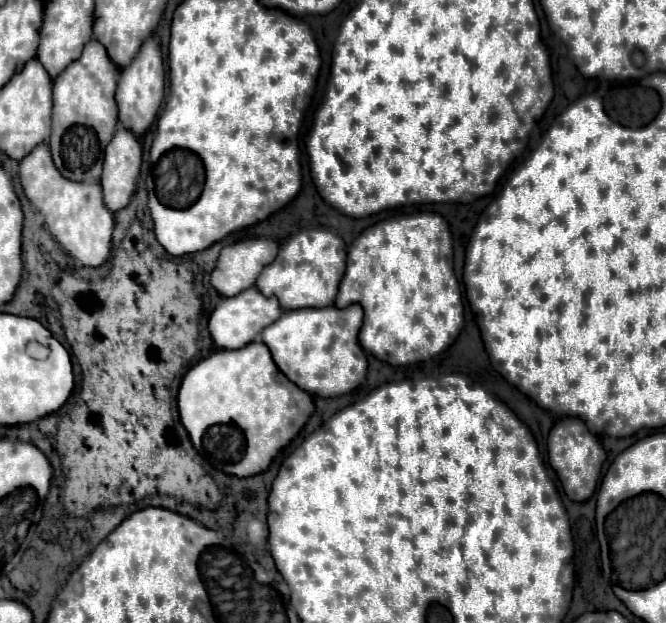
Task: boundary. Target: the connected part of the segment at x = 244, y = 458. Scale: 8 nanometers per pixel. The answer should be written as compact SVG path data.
M252 341L250 345L236 351L220 349L194 365L182 379L178 391L178 411L182 425L204 459L210 459L214 467L228 475L250 477L266 471L278 451L298 435L308 417L314 413L314 401L310 393L292 383L276 367L270 349L262 341Z

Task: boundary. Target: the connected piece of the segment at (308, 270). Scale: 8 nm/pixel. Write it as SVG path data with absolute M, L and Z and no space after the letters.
M306 229L290 237L282 245L282 253L270 263L262 277L258 277L258 289L266 293L266 297L278 297L282 301L282 309L302 309L302 307L318 307L332 305L338 293L338 283L346 269L346 245L344 241L328 229Z

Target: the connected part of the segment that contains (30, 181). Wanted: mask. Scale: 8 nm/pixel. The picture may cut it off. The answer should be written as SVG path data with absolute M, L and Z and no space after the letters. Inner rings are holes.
M42 143L32 149L20 161L20 181L26 197L32 205L44 215L46 225L54 239L78 261L90 267L98 267L106 261L112 247L112 229L114 229L114 213L106 207L102 197L100 181L80 183L66 179L54 165L50 145Z

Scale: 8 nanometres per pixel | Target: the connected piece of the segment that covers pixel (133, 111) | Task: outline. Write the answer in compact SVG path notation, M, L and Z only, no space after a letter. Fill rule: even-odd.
M154 35L144 39L138 55L132 59L128 67L122 69L118 89L116 89L116 101L118 101L118 117L122 127L130 129L134 135L142 135L158 115L158 109L164 99L164 61L160 43Z

